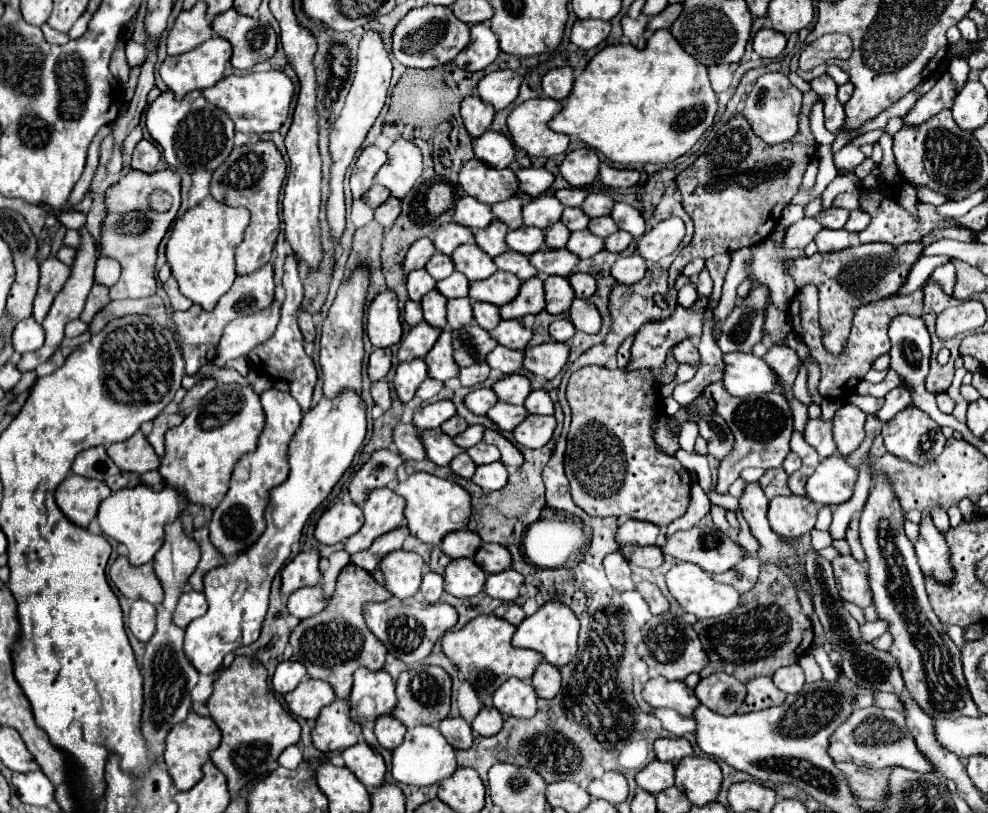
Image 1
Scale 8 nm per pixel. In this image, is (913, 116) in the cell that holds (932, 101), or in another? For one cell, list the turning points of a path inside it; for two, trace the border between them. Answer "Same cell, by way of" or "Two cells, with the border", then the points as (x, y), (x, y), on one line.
Same cell, by way of (922, 111)

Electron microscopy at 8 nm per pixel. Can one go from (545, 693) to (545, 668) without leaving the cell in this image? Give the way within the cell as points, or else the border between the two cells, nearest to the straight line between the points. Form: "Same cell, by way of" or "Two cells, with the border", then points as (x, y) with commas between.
Same cell, by way of (550, 686)

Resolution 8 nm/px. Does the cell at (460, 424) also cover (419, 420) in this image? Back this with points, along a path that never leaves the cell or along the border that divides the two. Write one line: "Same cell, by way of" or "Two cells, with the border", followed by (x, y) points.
Two cells, with the border (441, 428), (442, 423), (445, 423), (446, 421), (448, 421), (448, 419), (450, 419), (450, 417), (453, 417), (457, 414)

